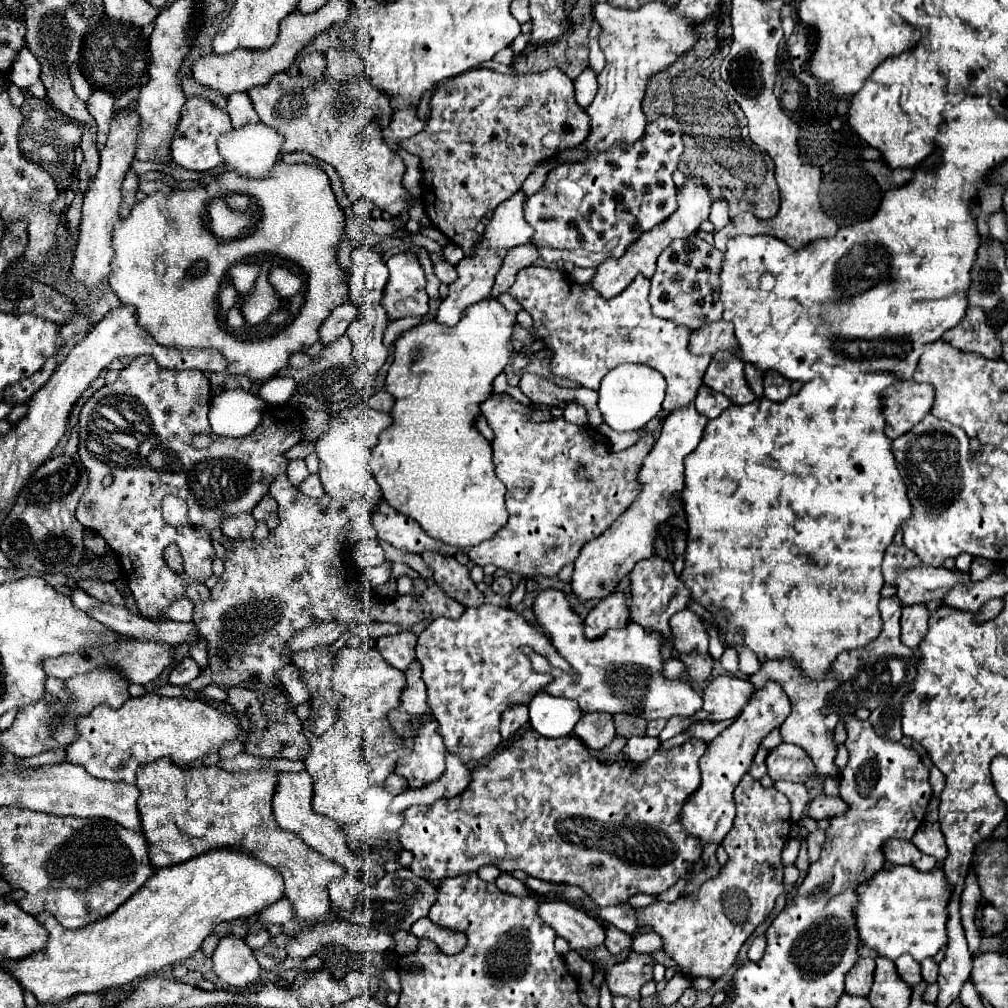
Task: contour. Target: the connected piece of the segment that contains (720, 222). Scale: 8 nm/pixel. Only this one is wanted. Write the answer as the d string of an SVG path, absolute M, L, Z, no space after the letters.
M716 200L716 202L712 204L710 222L714 224L714 232L722 230L722 228L724 228L724 226L730 222L730 218L728 218L728 206L724 204L724 200Z

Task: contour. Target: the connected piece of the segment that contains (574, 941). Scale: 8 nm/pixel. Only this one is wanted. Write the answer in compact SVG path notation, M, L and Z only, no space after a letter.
M542 900L540 916L570 944L570 950L574 952L588 952L604 944L606 934L602 922L570 902Z

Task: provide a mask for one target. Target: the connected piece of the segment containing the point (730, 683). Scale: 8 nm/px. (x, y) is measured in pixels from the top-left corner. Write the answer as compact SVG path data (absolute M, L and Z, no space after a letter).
M716 676L704 688L704 710L710 712L708 722L734 718L748 704L754 686L736 676Z

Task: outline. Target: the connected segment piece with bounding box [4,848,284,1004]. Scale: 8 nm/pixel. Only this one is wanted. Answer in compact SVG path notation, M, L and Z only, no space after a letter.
M230 848L212 850L182 864L158 868L152 874L152 880L148 880L148 884L144 884L144 888L140 888L136 896L132 896L116 912L102 920L96 920L94 924L68 930L50 912L40 912L36 920L48 932L48 946L22 960L6 960L8 964L4 964L4 970L10 972L24 990L32 992L40 1004L62 1002L76 994L104 992L114 986L130 984L132 980L156 972L168 964L190 958L216 924L254 916L260 912L260 908L266 908L266 904L272 904L282 896L284 882L280 880L280 874L274 872L274 868L264 866L260 860Z

